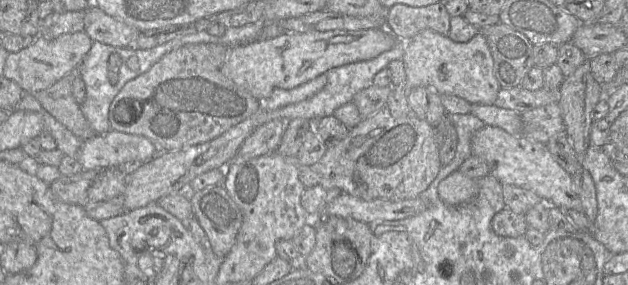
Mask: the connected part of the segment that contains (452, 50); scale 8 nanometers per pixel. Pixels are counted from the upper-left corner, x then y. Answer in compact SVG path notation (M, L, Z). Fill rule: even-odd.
M422 30L404 42L402 61L406 73L403 88L407 90L427 87L440 95L450 94L463 98L472 105L493 105L501 89L494 74L491 51L480 31L468 42L458 43L434 30Z

